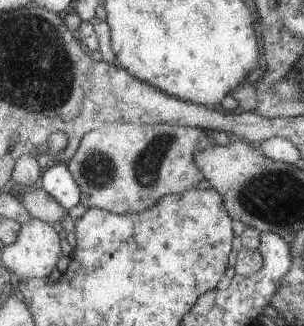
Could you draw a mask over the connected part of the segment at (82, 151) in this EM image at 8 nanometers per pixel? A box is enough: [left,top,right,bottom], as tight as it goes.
[66,124,212,214]

